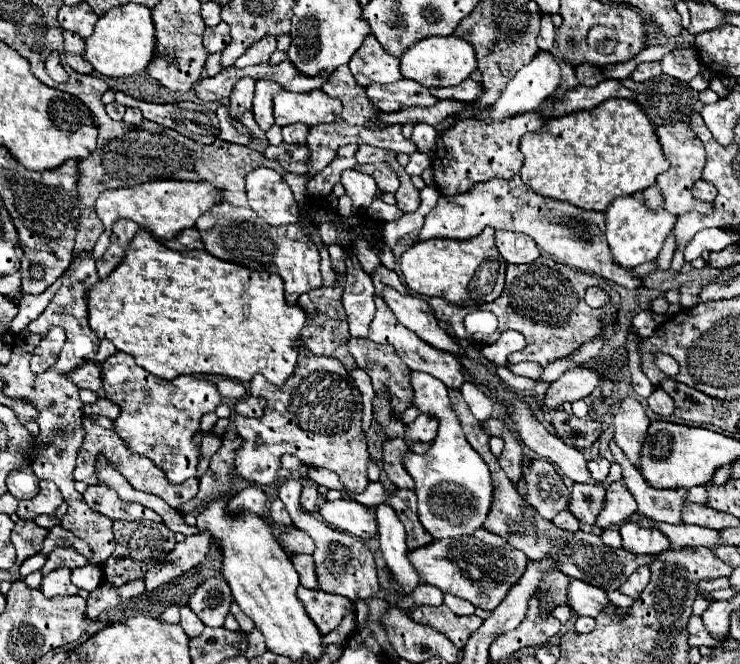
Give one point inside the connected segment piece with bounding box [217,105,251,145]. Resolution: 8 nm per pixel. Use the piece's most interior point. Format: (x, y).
(232, 131)

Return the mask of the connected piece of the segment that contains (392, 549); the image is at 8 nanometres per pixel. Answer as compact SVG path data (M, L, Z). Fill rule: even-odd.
M381 503L375 509L375 517L379 523L379 541L387 567L391 575L401 583L405 593L411 593L419 585L419 575L415 573L413 565L407 559L405 529L397 513L393 513L393 507L387 503Z

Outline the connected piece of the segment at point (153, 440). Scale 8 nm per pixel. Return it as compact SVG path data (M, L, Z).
M115 353L101 363L103 389L107 399L121 407L121 415L115 419L115 431L119 437L139 455L155 461L171 483L183 483L195 477L199 463L199 447L193 443L193 435L199 431L199 419L215 411L221 403L221 395L209 379L193 375L175 377L171 381L159 379L139 365L127 353Z

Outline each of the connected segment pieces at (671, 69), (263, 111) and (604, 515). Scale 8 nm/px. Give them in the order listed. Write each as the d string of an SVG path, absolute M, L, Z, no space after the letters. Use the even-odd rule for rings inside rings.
M679 49L679 51L667 53L661 59L661 67L665 75L671 75L681 81L691 81L701 71L701 61L697 57L697 51Z
M259 79L255 85L253 115L263 131L267 131L273 125L273 95L279 91L285 91L285 87L277 85L277 81Z
M619 479L619 481L615 481L615 483L611 483L611 485L607 487L605 509L603 509L601 515L597 517L595 527L603 529L603 527L607 527L607 525L617 525L617 523L629 519L635 509L637 509L635 497L627 491L625 481Z

